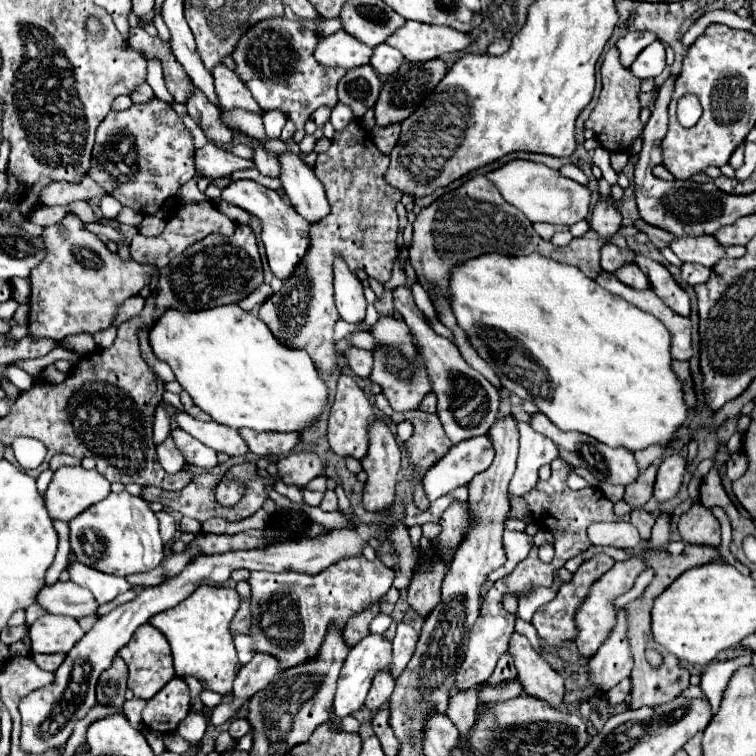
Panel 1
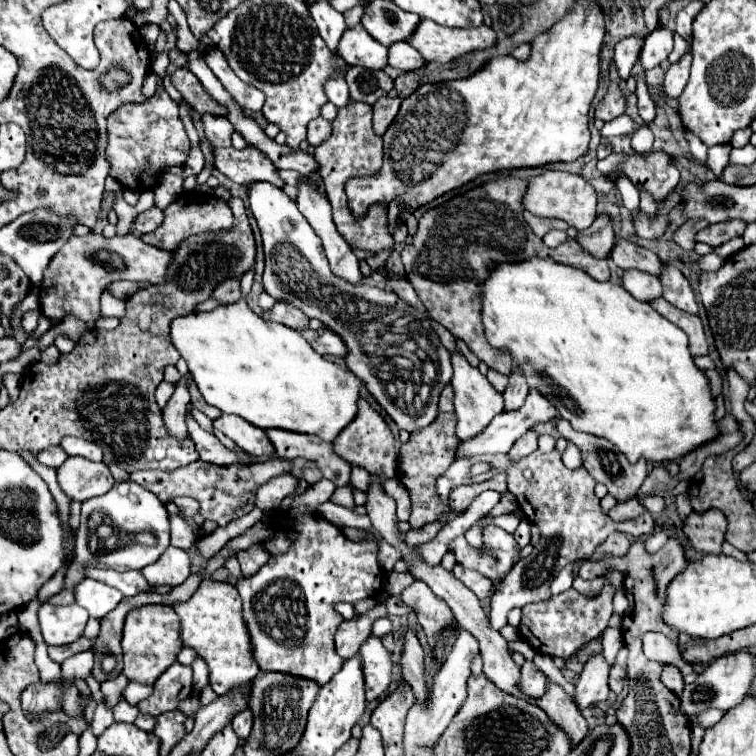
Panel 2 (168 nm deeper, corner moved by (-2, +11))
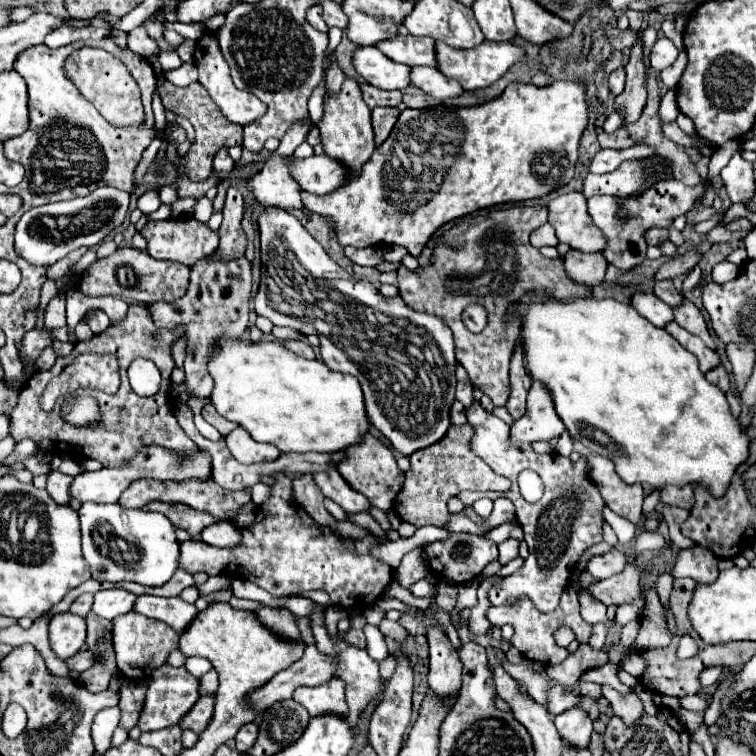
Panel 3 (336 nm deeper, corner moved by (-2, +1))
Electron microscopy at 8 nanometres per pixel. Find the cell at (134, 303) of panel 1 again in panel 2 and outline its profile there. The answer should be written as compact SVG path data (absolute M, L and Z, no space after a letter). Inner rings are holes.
M109 293L101 295L101 317L123 317L125 313L125 299L117 299Z

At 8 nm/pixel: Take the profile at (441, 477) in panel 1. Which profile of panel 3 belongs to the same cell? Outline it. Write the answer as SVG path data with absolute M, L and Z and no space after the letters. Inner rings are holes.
M537 381L527 395L527 413L511 425L511 443L551 441L565 431L559 415L553 411L549 391Z

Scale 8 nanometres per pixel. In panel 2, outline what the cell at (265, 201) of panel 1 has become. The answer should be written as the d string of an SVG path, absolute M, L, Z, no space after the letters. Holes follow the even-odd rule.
M269 183L249 185L249 203L251 203L251 213L257 219L265 249L263 291L269 293L275 301L285 301L287 305L301 309L307 317L319 319L321 323L325 323L325 329L337 333L343 339L347 347L347 357L345 357L347 367L365 383L367 391L387 411L387 415L397 423L399 429L415 433L431 425L439 415L437 409L439 395L443 387L451 381L453 367L451 367L451 353L441 345L437 333L431 327L429 317L417 311L415 307L407 305L393 291L379 289L365 281L349 283L341 277L335 277L329 269L325 251L321 249L321 239L313 233L313 227L299 213L297 203L289 199L283 193L283 189Z

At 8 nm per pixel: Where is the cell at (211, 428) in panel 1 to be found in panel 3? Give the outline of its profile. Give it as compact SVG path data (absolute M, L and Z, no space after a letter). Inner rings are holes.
M237 427L225 437L225 443L231 451L231 455L239 463L259 463L259 461L271 461L279 457L277 447L269 443L257 443L243 427Z

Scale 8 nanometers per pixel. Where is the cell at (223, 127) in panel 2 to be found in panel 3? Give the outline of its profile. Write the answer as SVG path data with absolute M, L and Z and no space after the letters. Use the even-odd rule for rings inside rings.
M221 147L221 151L217 151L217 157L213 159L213 169L215 171L231 171L235 167L235 161L229 157L227 147Z

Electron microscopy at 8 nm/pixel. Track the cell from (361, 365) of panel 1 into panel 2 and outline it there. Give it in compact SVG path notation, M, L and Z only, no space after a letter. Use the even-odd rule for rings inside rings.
M325 331L321 337L317 337L315 341L311 341L311 347L319 355L345 357L345 343L339 337L335 337L335 333L331 333L331 331Z

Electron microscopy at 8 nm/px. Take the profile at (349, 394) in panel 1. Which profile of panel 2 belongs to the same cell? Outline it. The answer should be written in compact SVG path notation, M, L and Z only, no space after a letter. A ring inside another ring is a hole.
M359 399L359 413L355 421L337 435L333 445L335 445L335 453L353 467L361 467L367 473L377 475L381 479L391 479L397 475L397 451L395 451L393 435L387 423L383 421L383 417L365 399Z

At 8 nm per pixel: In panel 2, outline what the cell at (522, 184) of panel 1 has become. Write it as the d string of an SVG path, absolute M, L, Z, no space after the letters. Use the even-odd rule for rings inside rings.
M547 171L539 177L529 179L529 189L525 195L525 209L539 215L539 217L549 217L549 219L561 219L569 227L583 231L591 227L591 223L597 217L597 195L595 189L579 175L573 173L563 173L563 171Z

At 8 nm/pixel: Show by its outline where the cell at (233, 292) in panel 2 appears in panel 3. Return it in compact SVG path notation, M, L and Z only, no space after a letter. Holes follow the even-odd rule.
M245 257L235 261L209 261L201 259L191 267L191 285L187 293L173 303L153 303L149 311L157 327L175 329L185 323L187 337L187 357L185 357L185 385L189 397L205 399L211 395L213 379L207 373L205 361L209 349L219 341L221 335L241 337L249 325L249 299L251 299L251 265Z

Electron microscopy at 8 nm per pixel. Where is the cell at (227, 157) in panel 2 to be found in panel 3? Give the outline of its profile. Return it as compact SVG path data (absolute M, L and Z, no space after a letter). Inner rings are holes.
M269 159L257 175L247 179L245 187L255 195L255 201L259 205L275 205L285 211L289 209L301 209L301 187L297 181L289 175L289 161L291 159Z

